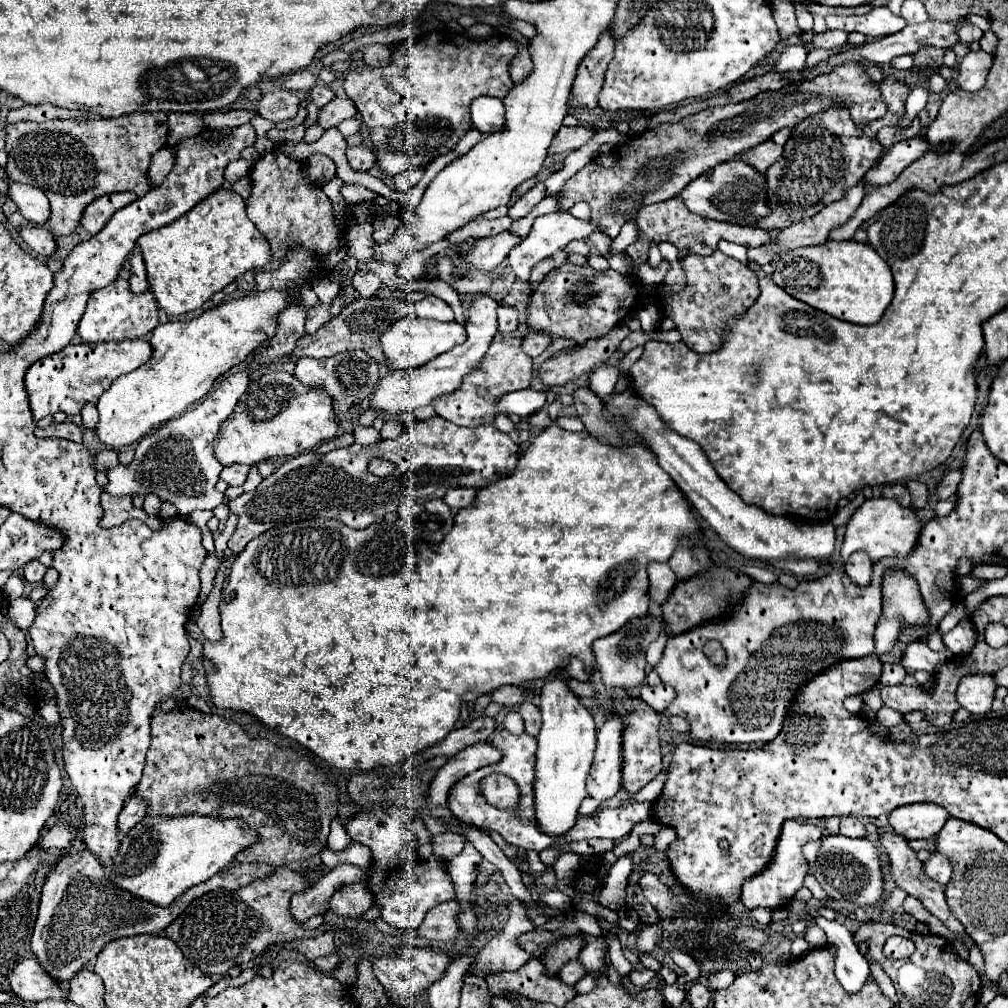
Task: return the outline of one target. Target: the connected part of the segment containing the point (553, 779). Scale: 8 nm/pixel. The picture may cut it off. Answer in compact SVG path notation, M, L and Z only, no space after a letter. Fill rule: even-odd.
M549 677L541 691L541 715L543 727L537 735L537 761L535 761L535 819L541 833L559 837L567 833L577 819L581 801L585 799L585 781L595 753L595 721L591 713L575 697L567 681L561 677Z

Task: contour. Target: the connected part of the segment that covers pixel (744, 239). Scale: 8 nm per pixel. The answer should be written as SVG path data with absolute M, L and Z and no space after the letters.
M681 197L675 199L667 199L665 203L653 203L649 207L641 207L641 211L635 217L635 223L639 227L639 237L635 243L631 243L627 247L627 255L635 261L635 263L645 263L647 255L649 255L649 245L651 243L673 243L677 249L685 249L687 255L695 253L695 255L711 255L717 249L717 241L725 239L737 245L745 245L745 247L761 247L765 243L769 243L769 233L757 227L741 227L741 225L731 225L731 223L719 223L719 221L709 221L703 219L699 215L693 215Z

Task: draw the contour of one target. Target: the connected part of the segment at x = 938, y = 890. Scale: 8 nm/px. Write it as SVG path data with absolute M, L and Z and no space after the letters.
M883 833L881 839L879 839L879 843L881 843L883 851L885 851L887 857L889 857L889 869L891 869L891 875L893 875L893 881L897 883L897 887L901 887L901 889L907 891L909 895L917 897L917 899L923 903L923 907L925 907L927 911L931 911L935 917L939 917L951 931L955 931L955 933L965 933L963 925L955 919L955 915L953 915L953 913L949 911L949 907L947 907L945 887L941 887L939 883L933 883L933 879L929 879L929 877L925 875L923 863L917 859L917 853L909 847L907 839L901 837L901 835L895 835L895 833Z

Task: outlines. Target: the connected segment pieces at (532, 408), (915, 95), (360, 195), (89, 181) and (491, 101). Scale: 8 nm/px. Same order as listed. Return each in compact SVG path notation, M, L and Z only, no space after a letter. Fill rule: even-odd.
M521 389L521 391L513 391L503 395L495 407L497 413L517 413L521 417L529 417L533 413L537 413L539 409L543 409L547 401L547 393L545 391L535 391L535 389Z
M915 87L915 89L909 93L907 103L905 103L905 119L901 119L901 123L897 123L897 127L901 127L901 129L911 127L913 119L919 115L919 111L925 109L927 97L929 97L929 91L927 91L925 87Z
M343 185L341 187L341 195L347 203L361 203L361 201L373 201L377 195L361 185Z
M133 113L121 119L91 117L87 121L19 121L7 123L5 131L5 151L9 157L5 177L9 181L29 183L45 191L51 203L49 229L53 235L63 237L75 231L83 209L97 197L115 191L133 191L137 197L143 197L151 191L147 171L151 155L167 143L167 115Z
M479 97L471 105L471 117L475 129L483 135L491 135L505 123L505 105L497 97Z

